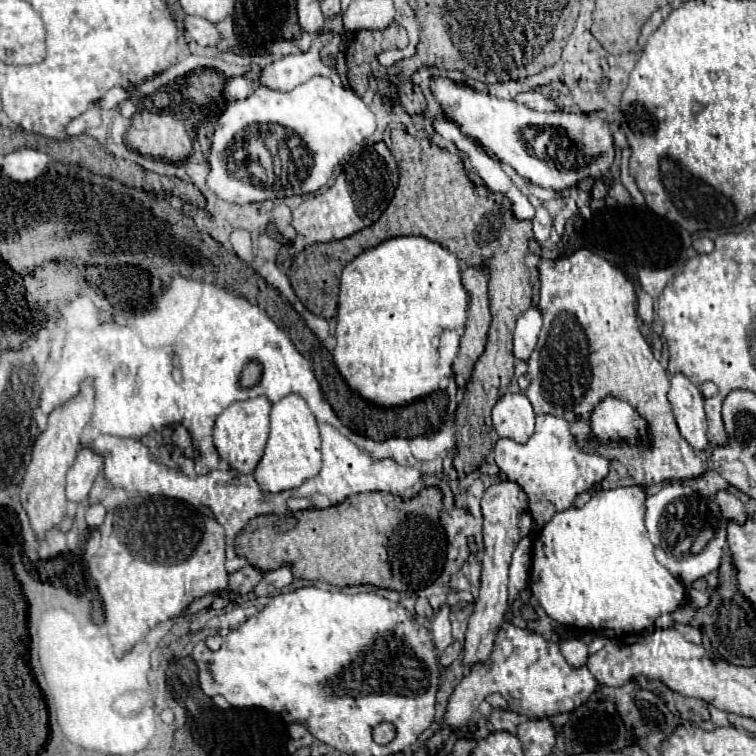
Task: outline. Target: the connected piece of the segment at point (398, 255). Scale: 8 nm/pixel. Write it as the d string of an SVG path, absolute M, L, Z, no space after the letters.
M398 236L398 238L384 240L374 248L364 250L350 264L346 264L346 268L342 270L342 276L340 276L338 318L336 318L336 350L334 350L336 352L334 364L336 364L338 372L344 376L344 380L348 382L348 386L354 392L358 392L364 400L368 400L380 408L410 404L410 402L414 402L414 400L418 400L434 390L439 390L443 386L441 383L452 376L452 362L456 360L460 336L464 334L464 324L466 324L466 316L468 316L468 300L470 300L470 296L466 294L462 280L460 280L458 258L452 252L444 250L440 244L436 244L424 236Z

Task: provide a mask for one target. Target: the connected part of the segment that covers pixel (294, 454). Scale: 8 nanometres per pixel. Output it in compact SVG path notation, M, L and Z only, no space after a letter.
M290 394L280 402L272 404L270 412L270 436L266 444L266 452L254 470L254 480L264 492L284 492L302 486L308 478L316 476L322 466L320 456L320 432L314 414L310 412L304 398L298 394Z

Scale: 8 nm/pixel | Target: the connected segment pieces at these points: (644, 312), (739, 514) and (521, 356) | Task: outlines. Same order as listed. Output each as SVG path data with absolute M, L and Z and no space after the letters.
M640 292L640 294L638 294L638 316L640 316L646 324L652 324L652 320L654 320L652 296L648 296L646 292Z
M718 490L714 494L714 502L720 506L720 512L724 518L728 520L738 520L738 522L744 522L746 520L746 510L744 510L744 504L738 496L734 496L732 492L728 490Z
M534 306L518 318L516 330L514 330L514 356L518 360L526 362L530 358L530 354L538 342L540 328L542 328L542 314Z

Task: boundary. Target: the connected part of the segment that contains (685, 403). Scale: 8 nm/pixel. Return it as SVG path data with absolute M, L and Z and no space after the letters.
M674 374L672 388L668 392L672 412L680 434L688 440L694 450L704 450L708 446L706 438L706 414L704 396L698 386L694 386L686 376Z

